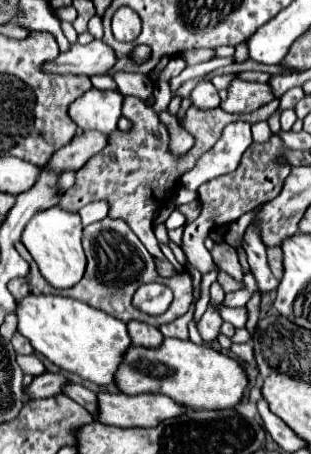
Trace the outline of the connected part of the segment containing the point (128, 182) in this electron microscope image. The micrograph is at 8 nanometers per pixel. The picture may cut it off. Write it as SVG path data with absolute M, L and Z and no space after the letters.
M125 96L123 116L129 118L131 128L125 132L117 128L113 134L109 134L107 146L97 156L93 156L81 170L77 170L75 186L61 196L59 206L67 212L79 212L89 202L97 200L109 202L109 216L129 222L131 230L141 238L145 248L155 258L157 272L169 278L175 274L175 268L159 248L159 242L155 238L153 216L169 200L177 184L181 184L181 176L197 164L197 160L203 156L205 150L209 152L213 148L213 144L221 138L221 130L229 122L237 122L239 116L227 114L221 108L213 110L189 108L189 112L185 112L181 120L181 128L185 128L195 138L195 144L183 156L175 156L169 150L170 139L166 126L159 120L153 108L143 104L143 100L137 100L135 96Z

